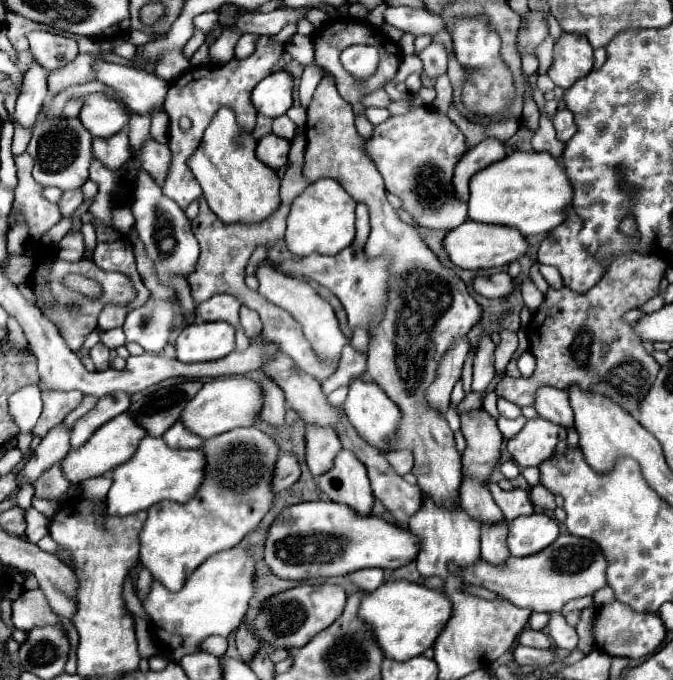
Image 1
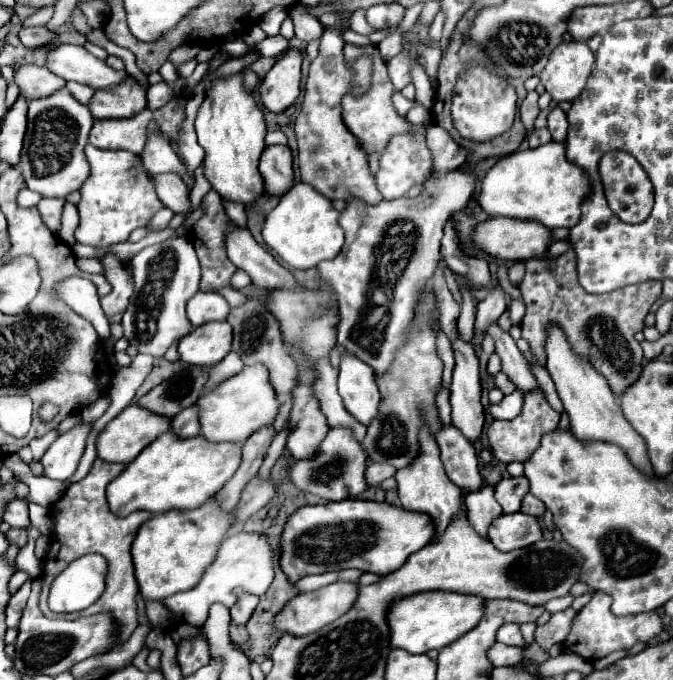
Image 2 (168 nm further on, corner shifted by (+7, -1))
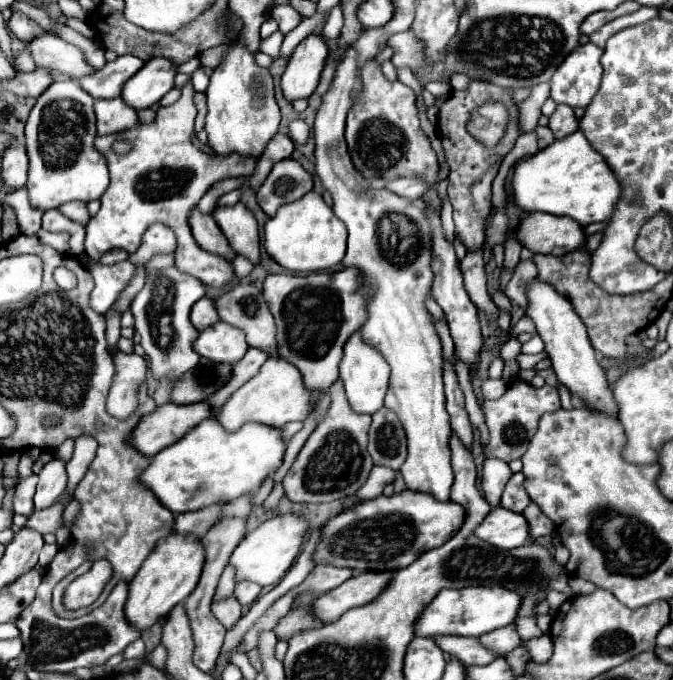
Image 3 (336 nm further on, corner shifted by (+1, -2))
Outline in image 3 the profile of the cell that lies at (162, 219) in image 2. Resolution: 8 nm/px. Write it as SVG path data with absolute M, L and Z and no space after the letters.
M152 225L142 239L142 247L130 255L130 261L134 265L146 265L154 255L162 255L162 253L174 253L176 249L176 237L174 233L164 227L164 225Z

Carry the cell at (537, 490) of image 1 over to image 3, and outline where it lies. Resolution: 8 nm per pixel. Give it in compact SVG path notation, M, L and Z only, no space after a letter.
M528 505L524 511L524 517L528 521L528 529L530 529L530 543L542 535L552 535L554 533L554 523L538 509L538 505Z

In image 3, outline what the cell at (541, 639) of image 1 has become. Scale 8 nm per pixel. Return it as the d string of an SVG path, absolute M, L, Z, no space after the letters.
M512 623L508 627L502 627L502 629L482 635L478 641L482 643L482 647L492 649L492 653L496 653L498 657L506 657L512 649L516 649L522 643L516 633L516 627Z

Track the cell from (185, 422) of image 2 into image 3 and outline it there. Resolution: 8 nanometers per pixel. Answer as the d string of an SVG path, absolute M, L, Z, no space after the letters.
M250 347L248 353L246 353L238 363L234 363L232 379L230 379L222 389L218 389L218 393L214 393L214 395L210 395L210 397L206 399L206 401L210 403L210 407L214 409L214 413L216 413L216 409L220 409L222 403L226 403L226 399L228 399L240 385L244 385L250 377L254 377L254 373L260 369L260 365L262 365L266 359L268 359L268 357L266 357L266 353L262 353L262 349Z

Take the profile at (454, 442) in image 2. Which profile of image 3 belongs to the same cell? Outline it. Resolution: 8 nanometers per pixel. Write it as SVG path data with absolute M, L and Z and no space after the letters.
M444 359L444 391L446 391L446 411L450 415L450 425L462 443L470 449L472 445L472 425L468 421L468 413L464 407L464 393L458 385L454 365Z

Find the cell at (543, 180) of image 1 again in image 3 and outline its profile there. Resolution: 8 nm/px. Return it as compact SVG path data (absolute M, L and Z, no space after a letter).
M582 131L556 139L550 147L516 163L510 179L510 191L514 203L522 211L544 211L558 217L568 215L584 227L596 221L608 221L622 197L620 179L614 175L604 157L588 143Z

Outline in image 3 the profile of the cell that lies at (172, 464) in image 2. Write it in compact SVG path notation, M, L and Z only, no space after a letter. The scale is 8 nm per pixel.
M206 419L178 443L154 455L140 479L174 515L198 511L214 503L230 503L242 495L254 493L264 479L272 477L282 465L284 451L286 443L282 429L246 423L236 433L228 433L218 419Z

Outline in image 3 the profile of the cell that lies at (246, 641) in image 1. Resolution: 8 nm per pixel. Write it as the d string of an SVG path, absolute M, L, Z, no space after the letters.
M242 581L242 583L236 585L234 595L238 597L238 601L240 601L242 605L250 605L250 603L254 603L254 601L258 599L260 587L254 585L254 583L250 583L250 581Z

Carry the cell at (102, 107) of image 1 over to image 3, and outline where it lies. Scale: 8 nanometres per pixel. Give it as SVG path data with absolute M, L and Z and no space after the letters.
M156 57L148 61L122 89L122 99L134 109L146 109L158 103L170 89L174 89L176 65Z

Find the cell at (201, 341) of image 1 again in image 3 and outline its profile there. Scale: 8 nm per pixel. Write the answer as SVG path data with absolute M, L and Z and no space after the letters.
M218 321L216 325L212 325L200 333L200 337L194 343L194 349L196 349L196 353L200 353L202 357L206 357L210 361L234 363L244 357L248 345L246 345L246 337L244 337L242 329L238 329L230 323Z

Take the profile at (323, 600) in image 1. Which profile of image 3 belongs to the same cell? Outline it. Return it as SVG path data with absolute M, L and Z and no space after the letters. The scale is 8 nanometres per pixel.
M360 573L350 577L340 587L320 595L314 601L314 613L324 623L334 623L342 613L352 607L370 603L386 585L390 583L390 573Z

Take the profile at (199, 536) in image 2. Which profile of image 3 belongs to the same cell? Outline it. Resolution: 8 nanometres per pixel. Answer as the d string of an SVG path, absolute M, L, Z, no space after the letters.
M168 535L164 541L156 545L156 549L148 555L140 573L130 581L130 593L126 601L126 619L138 629L150 629L160 617L166 617L174 605L184 601L194 587L198 585L198 577L204 565L204 547L194 537L184 535Z

